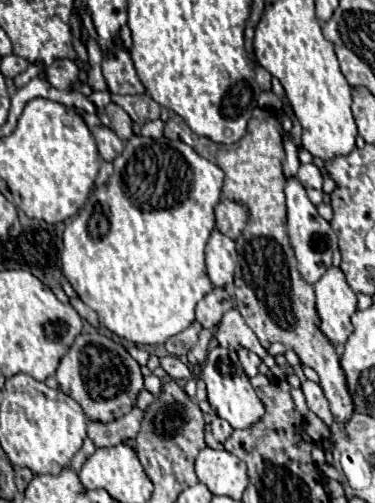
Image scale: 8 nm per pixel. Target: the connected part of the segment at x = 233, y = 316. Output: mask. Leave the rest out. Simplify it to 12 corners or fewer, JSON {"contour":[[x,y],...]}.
{"contour":[[228,310],[216,332],[224,348],[248,348],[260,358],[266,350],[238,310]]}

